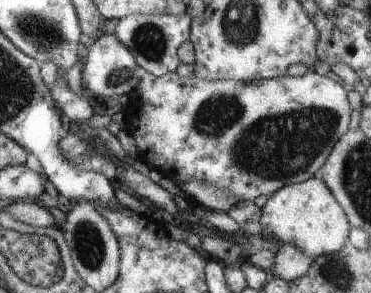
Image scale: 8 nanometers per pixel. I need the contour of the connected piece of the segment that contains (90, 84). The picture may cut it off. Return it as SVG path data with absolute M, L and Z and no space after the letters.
M109 31L103 36L99 36L89 46L89 53L81 76L85 80L85 92L88 95L107 98L117 98L123 94L131 96L133 90L138 89L141 67L138 65L133 52L113 32Z

